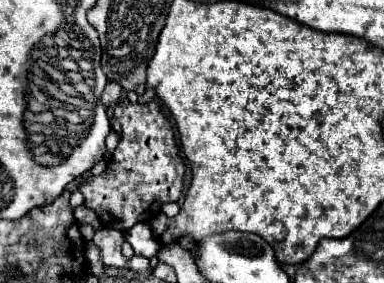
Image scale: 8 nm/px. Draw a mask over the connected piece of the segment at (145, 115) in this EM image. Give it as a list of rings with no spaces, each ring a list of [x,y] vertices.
[[[121,97],[113,113],[121,124],[119,145],[113,151],[107,169],[99,177],[85,179],[79,185],[79,191],[85,197],[83,205],[97,213],[103,227],[113,227],[125,233],[139,221],[153,221],[163,203],[181,197],[185,161],[180,156],[173,127],[161,111],[159,101],[131,103],[127,97]]]

